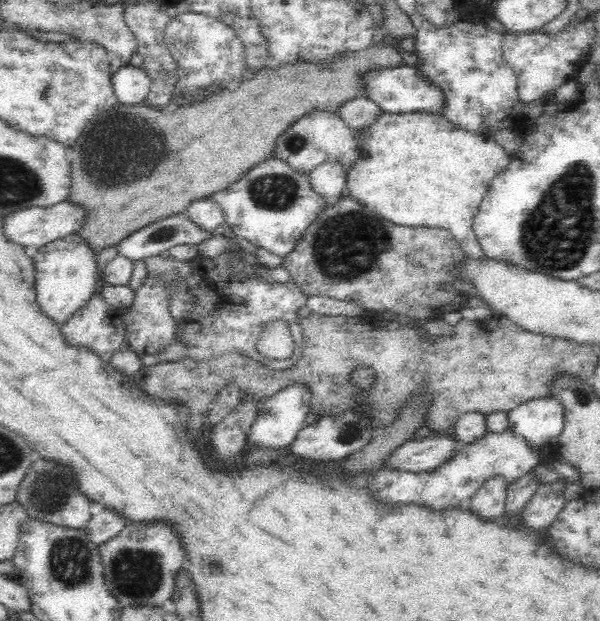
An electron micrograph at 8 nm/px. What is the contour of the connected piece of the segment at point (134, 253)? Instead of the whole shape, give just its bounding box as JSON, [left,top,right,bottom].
[118,212,234,261]

